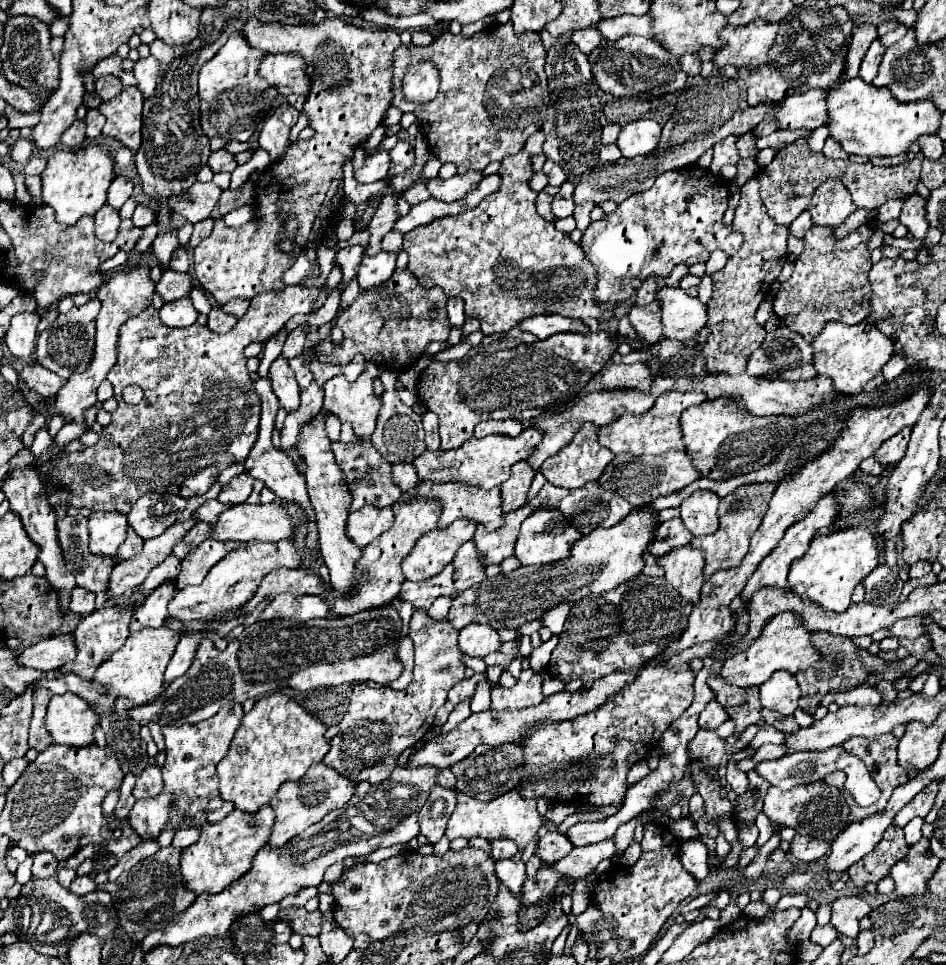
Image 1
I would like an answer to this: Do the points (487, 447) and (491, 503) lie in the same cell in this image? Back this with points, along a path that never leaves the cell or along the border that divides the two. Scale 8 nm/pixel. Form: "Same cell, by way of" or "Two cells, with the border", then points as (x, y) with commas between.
Two cells, with the border (419, 481), (432, 481), (435, 483), (456, 481), (470, 486), (482, 487), (486, 490), (501, 486)

